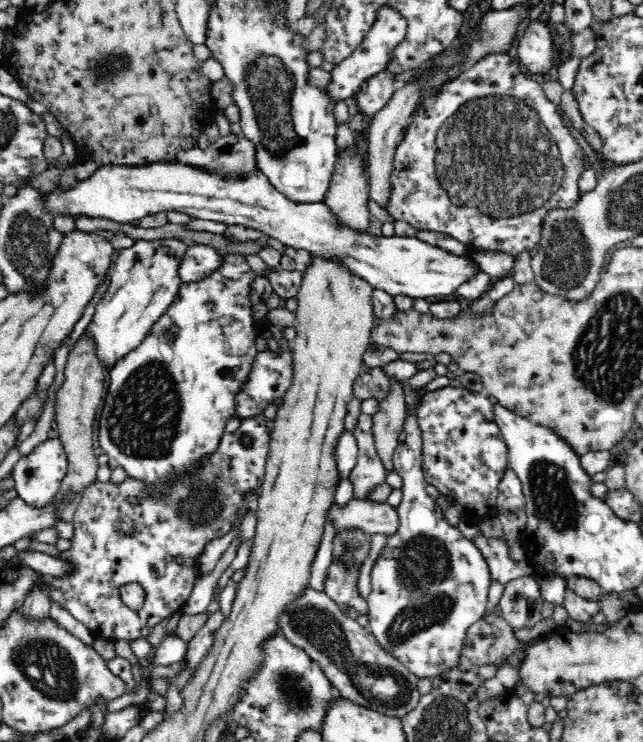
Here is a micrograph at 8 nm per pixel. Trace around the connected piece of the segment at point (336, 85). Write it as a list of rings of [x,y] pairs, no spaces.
[[[383,7],[375,22],[374,30],[364,38],[361,45],[356,50],[353,50],[350,56],[335,65],[331,72],[333,81],[326,89],[329,89],[338,99],[355,97],[363,82],[366,82],[368,78],[378,74],[378,72],[388,69],[388,65],[393,63],[395,59],[397,46],[406,39],[406,36],[408,36],[406,19],[398,15],[394,9]]]

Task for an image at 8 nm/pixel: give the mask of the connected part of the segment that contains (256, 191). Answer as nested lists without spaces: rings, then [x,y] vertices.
[[[156,161],[146,164],[106,164],[101,165],[86,180],[76,180],[68,186],[56,184],[52,192],[38,191],[40,207],[53,219],[56,217],[68,217],[76,220],[79,215],[88,218],[106,218],[114,222],[131,223],[140,220],[150,214],[158,212],[184,212],[191,217],[202,220],[214,220],[227,225],[249,226],[260,230],[266,237],[272,237],[280,241],[286,247],[294,250],[306,250],[313,258],[320,258],[327,262],[336,262],[344,266],[345,270],[356,278],[362,278],[373,289],[384,290],[392,297],[401,295],[414,299],[428,299],[455,293],[456,288],[477,274],[478,269],[471,266],[470,257],[459,258],[434,248],[418,238],[398,236],[373,236],[368,230],[356,229],[345,222],[341,222],[339,216],[331,206],[322,202],[294,202],[283,192],[280,192],[266,176],[263,170],[257,166],[252,170],[246,170],[246,174],[225,174],[209,166],[194,166],[188,162]]]

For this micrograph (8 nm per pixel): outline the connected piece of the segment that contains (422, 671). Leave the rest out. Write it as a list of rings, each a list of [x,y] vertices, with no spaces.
[[[410,382],[402,384],[405,418],[403,422],[404,442],[401,442],[393,454],[393,470],[403,480],[402,500],[397,506],[401,527],[394,536],[389,536],[371,569],[371,591],[367,598],[369,604],[368,630],[377,638],[384,650],[390,651],[416,676],[431,678],[442,670],[451,669],[456,664],[458,652],[462,648],[466,630],[476,622],[488,608],[488,590],[490,590],[490,568],[482,552],[474,541],[469,540],[458,527],[450,525],[442,508],[426,492],[429,482],[425,479],[425,460],[422,429],[417,416],[423,396],[428,386],[412,388]]]

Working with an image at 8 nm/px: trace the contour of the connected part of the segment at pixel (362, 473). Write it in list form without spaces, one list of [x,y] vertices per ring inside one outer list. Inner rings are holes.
[[[361,414],[353,432],[359,444],[357,462],[346,474],[353,488],[352,499],[356,501],[372,502],[370,494],[376,490],[376,486],[386,482],[387,470],[375,452],[370,428],[372,428],[372,417]]]

